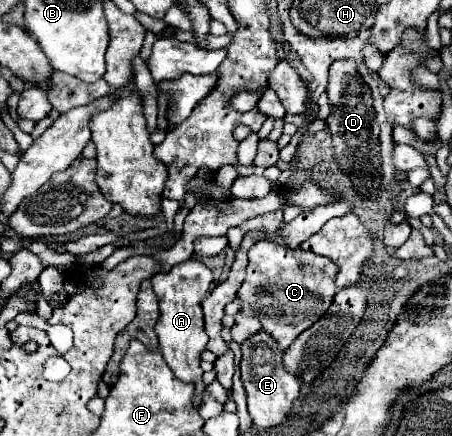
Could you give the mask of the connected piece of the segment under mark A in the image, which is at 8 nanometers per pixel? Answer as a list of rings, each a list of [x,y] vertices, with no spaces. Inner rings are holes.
[[[191,258],[185,264],[173,266],[165,274],[161,272],[161,274],[153,276],[151,282],[153,282],[153,290],[159,298],[159,310],[161,310],[159,322],[155,324],[155,334],[159,338],[161,354],[179,380],[195,384],[193,406],[199,408],[203,404],[203,390],[205,390],[205,384],[201,380],[203,370],[201,370],[199,362],[201,362],[201,352],[205,350],[207,340],[209,340],[209,336],[205,334],[201,300],[207,296],[207,290],[213,282],[213,274],[203,262],[197,262],[195,258]]]

